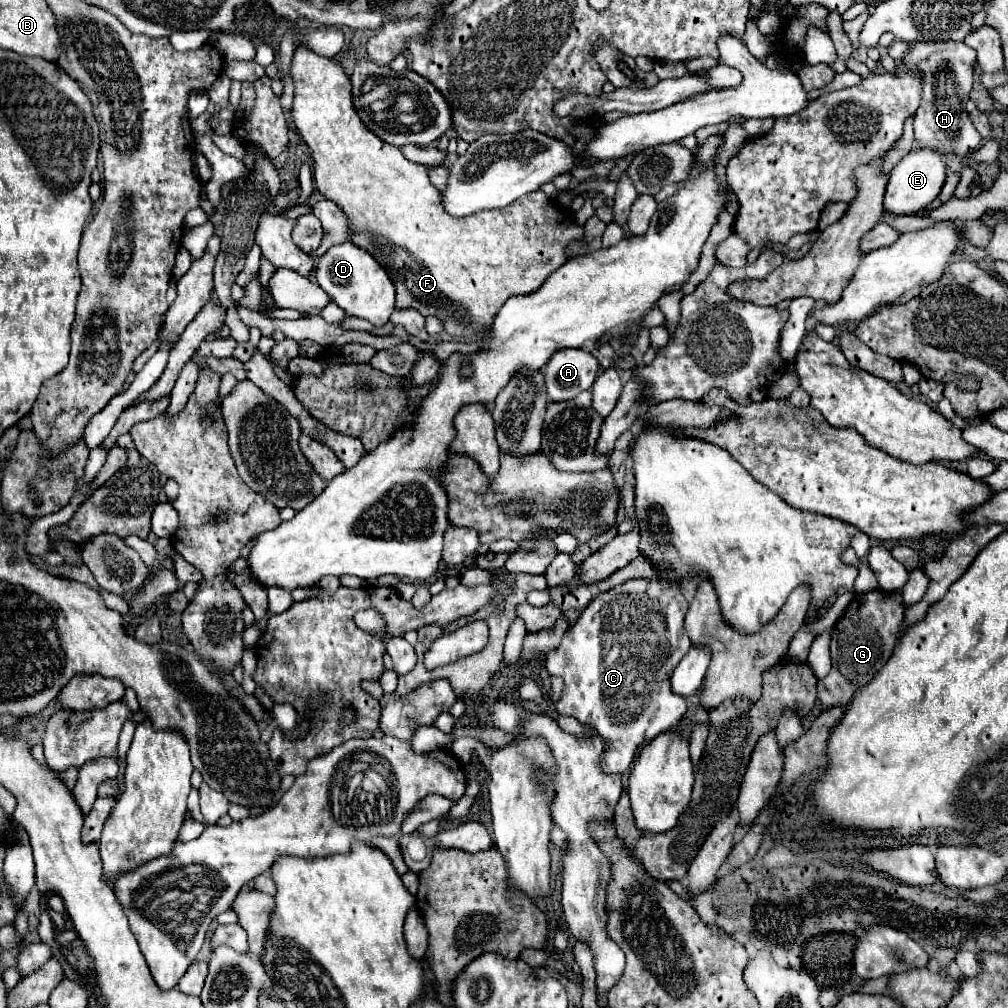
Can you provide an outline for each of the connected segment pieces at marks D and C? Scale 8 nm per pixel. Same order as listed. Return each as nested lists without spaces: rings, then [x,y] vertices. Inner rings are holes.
[[[351,242],[331,246],[315,266],[317,280],[323,290],[329,290],[333,300],[349,314],[369,320],[373,326],[381,328],[389,322],[391,312],[395,310],[395,286],[389,280],[381,264],[375,262],[363,248],[353,246]]]
[[[659,578],[629,580],[589,602],[577,624],[567,630],[561,644],[545,656],[547,672],[565,680],[563,696],[555,704],[557,712],[591,724],[601,740],[611,744],[611,750],[603,750],[601,754],[601,768],[607,774],[623,774],[631,766],[635,752],[645,742],[671,730],[687,712],[687,700],[673,694],[669,684],[675,666],[691,648],[689,636],[683,628],[685,610],[687,600],[675,584]]]

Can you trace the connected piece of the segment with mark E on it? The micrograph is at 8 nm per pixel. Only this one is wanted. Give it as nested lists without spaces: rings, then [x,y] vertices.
[[[917,148],[911,150],[889,174],[887,190],[885,190],[885,208],[891,210],[895,216],[899,214],[917,214],[925,210],[941,192],[947,176],[947,166],[943,156],[933,148]]]

